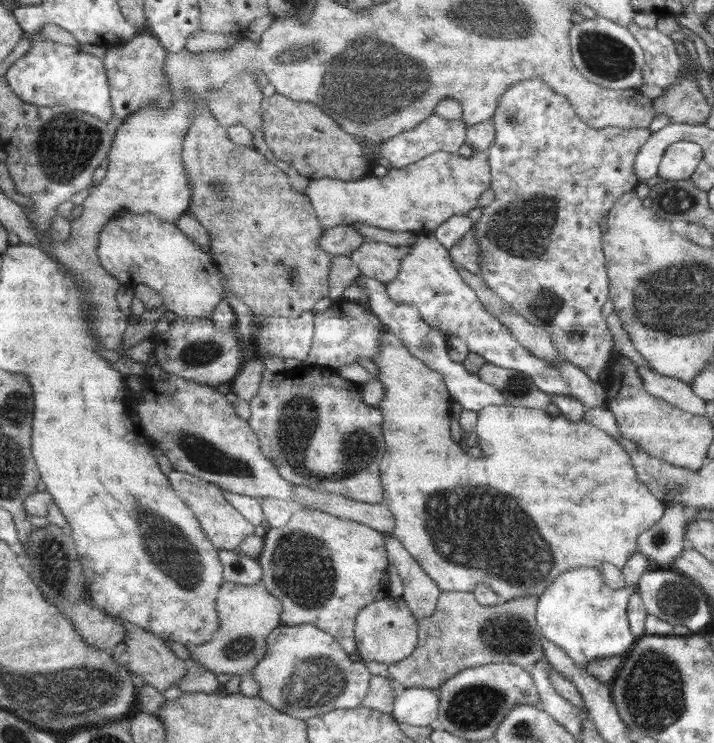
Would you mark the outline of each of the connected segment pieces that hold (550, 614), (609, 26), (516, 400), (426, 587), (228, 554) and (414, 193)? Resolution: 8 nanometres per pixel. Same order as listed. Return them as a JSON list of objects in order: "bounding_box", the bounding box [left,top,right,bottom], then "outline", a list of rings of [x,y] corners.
[{"bounding_box":[536,551,652,669],"outline":[[[634,551],[622,572],[629,586],[613,590],[605,584],[598,567],[578,566],[560,574],[539,596],[536,621],[542,637],[558,646],[582,669],[594,659],[602,659],[627,653],[638,638],[634,637],[627,620],[627,601],[636,591],[636,585],[644,571],[652,567],[652,561],[642,551]]]},{"bounding_box":[569,15,645,90],"outline":[[[597,15],[573,23],[569,38],[572,62],[586,80],[612,90],[634,89],[643,84],[645,56],[639,42],[627,27]]]},{"bounding_box":[477,363,552,409],"outline":[[[484,363],[477,376],[482,382],[500,390],[510,406],[545,409],[552,402],[551,395],[534,386],[532,379],[518,370]]]},{"bounding_box":[384,533,441,619],"outline":[[[384,533],[388,560],[396,567],[404,584],[404,593],[400,599],[416,619],[428,618],[436,609],[441,591],[410,556],[402,542],[393,533]]]},{"bounding_box":[218,549,263,587],"outline":[[[218,549],[219,559],[223,566],[223,580],[244,587],[258,585],[263,576],[261,564],[239,551]]]},{"bounding_box":[306,151,491,233],"outline":[[[436,151],[401,169],[392,168],[384,177],[371,174],[360,180],[338,180],[319,178],[306,185],[306,195],[311,200],[317,217],[323,228],[364,224],[393,232],[412,231],[427,233],[436,231],[448,218],[454,215],[467,215],[478,206],[478,197],[491,188],[491,171],[488,152],[476,152],[470,158],[464,158],[458,152]]]}]

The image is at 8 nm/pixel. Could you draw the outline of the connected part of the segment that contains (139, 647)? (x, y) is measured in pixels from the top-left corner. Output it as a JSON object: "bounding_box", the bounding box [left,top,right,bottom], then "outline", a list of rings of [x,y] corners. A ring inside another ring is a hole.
{"bounding_box":[115,618,191,691],"outline":[[[115,618],[115,620],[126,627],[127,638],[122,643],[126,643],[130,660],[124,666],[128,667],[130,672],[142,676],[146,684],[157,688],[159,691],[175,686],[176,682],[180,682],[186,676],[191,663],[176,657],[168,645],[164,643],[164,640],[153,636],[139,626],[126,623],[118,618]]]}

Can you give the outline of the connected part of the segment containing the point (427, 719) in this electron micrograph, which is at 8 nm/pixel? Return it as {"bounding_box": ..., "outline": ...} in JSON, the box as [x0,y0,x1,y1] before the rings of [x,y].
{"bounding_box":[393,687,438,726],"outline":[[[426,687],[399,689],[395,695],[393,712],[394,721],[412,726],[436,725],[438,696],[435,690]]]}

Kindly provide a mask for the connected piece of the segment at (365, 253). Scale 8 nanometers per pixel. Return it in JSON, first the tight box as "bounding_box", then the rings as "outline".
{"bounding_box":[349,241,408,283],"outline":[[[365,241],[349,257],[362,275],[387,283],[396,278],[402,258],[407,253],[408,249],[399,249],[384,242]]]}

